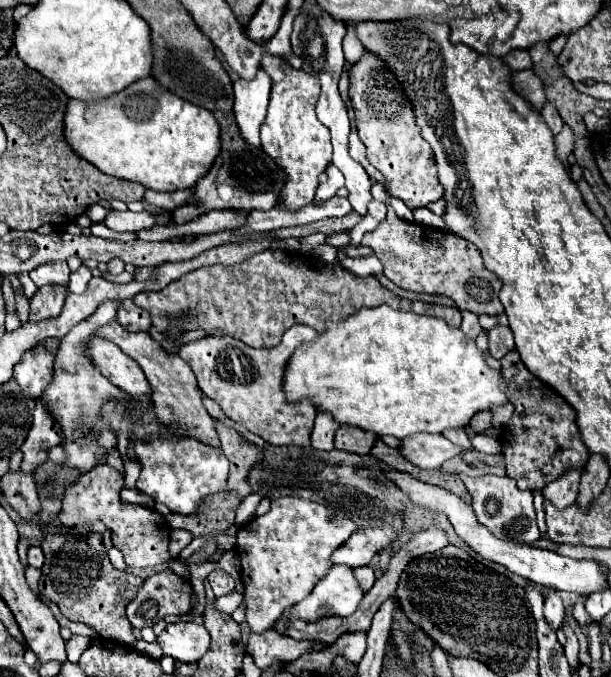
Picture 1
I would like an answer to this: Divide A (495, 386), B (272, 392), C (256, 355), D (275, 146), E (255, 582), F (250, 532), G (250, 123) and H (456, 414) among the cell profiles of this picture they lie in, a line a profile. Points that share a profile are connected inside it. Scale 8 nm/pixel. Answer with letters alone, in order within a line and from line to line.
A H
B C
D
E F
G

